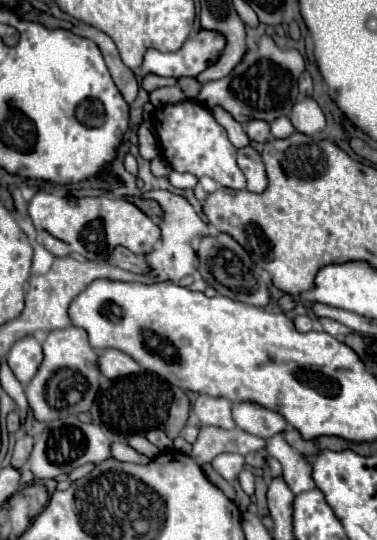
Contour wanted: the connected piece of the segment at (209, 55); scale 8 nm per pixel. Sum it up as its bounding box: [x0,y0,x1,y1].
[143,28,225,78]

